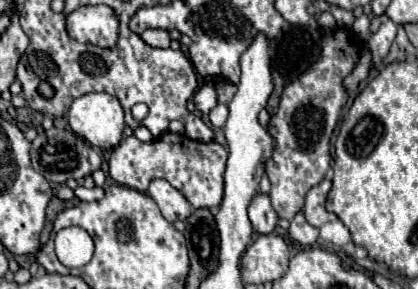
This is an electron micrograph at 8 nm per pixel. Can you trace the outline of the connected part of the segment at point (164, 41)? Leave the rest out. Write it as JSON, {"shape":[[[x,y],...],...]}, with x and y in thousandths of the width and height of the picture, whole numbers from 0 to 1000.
{"shape":[[[349,100],[335,128],[364,163],[407,163],[407,114],[392,100]]]}

